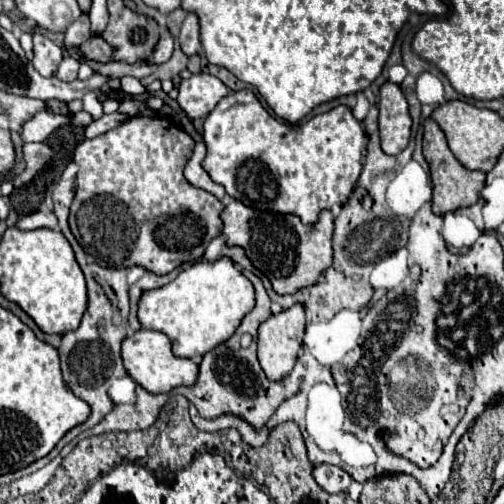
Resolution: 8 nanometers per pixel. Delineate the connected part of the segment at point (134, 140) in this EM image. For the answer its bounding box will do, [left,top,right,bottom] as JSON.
[68,116,224,274]

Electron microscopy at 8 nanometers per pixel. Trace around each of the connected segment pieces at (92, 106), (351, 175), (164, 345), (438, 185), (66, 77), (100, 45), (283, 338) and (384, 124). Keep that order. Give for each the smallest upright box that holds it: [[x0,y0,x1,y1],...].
[[82,90,102,120],[202,90,368,224],[122,330,198,394],[422,118,486,214],[56,58,80,82],[78,36,112,62],[258,304,304,380],[378,82,412,154]]

